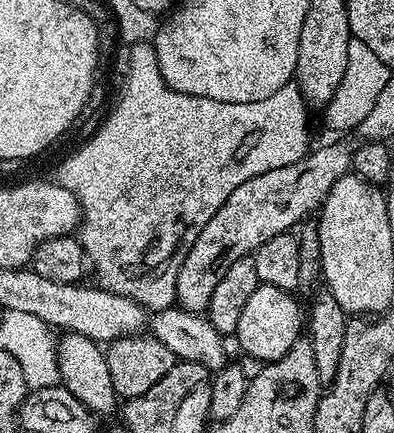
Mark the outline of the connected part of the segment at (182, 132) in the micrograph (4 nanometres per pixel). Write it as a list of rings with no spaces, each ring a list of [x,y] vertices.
[[[135,42],[128,47],[129,50],[129,75],[125,78],[125,87],[121,90],[121,99],[113,106],[113,111],[101,122],[101,127],[74,152],[70,158],[61,162],[55,174],[56,181],[63,188],[67,188],[77,198],[81,205],[81,221],[79,223],[79,241],[85,250],[86,259],[97,265],[96,285],[103,290],[109,290],[112,294],[127,296],[144,306],[146,311],[156,312],[170,309],[177,300],[177,270],[181,267],[181,261],[187,256],[191,244],[203,232],[207,220],[223,208],[223,200],[239,188],[239,184],[251,180],[251,176],[259,176],[263,172],[271,172],[271,168],[287,168],[287,164],[295,164],[305,157],[311,149],[309,143],[309,113],[305,97],[301,94],[301,87],[290,84],[279,88],[275,96],[267,96],[267,100],[259,100],[251,104],[227,104],[223,100],[211,100],[203,96],[191,96],[178,90],[172,90],[163,80],[159,72],[159,60],[157,51],[149,42]]]

